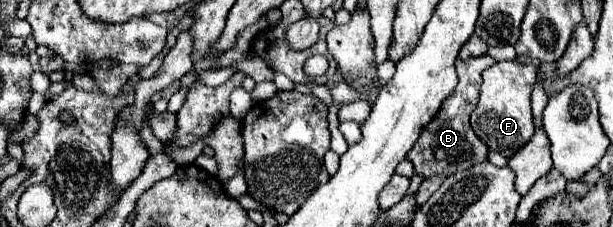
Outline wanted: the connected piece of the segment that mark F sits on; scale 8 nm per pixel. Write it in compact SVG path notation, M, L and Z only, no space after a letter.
M497 61L483 73L481 99L471 115L471 127L475 135L489 147L489 151L501 153L511 159L535 133L535 123L531 115L531 91L537 79L535 65L525 65L519 61Z

